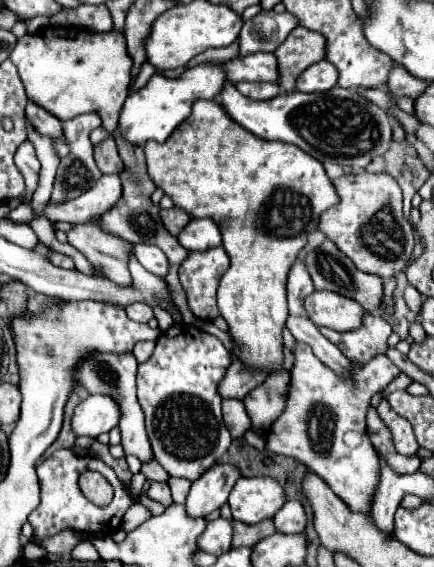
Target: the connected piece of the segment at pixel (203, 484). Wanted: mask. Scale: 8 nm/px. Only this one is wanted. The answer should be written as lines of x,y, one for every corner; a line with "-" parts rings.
216,464
206,470
206,474
202,474
202,478
192,484
186,500
188,514
192,518
204,518
224,506
232,486
240,476
240,470
232,464

